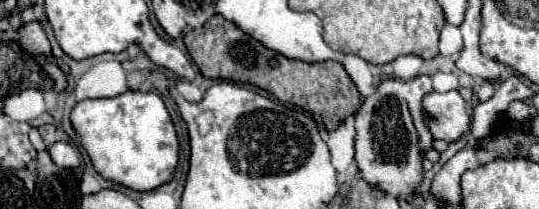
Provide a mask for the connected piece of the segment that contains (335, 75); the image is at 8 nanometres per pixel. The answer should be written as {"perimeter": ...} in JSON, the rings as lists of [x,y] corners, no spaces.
{"perimeter":[[[212,16],[202,28],[190,30],[184,36],[184,44],[192,60],[200,68],[202,76],[212,80],[220,78],[254,84],[270,92],[280,102],[290,102],[320,116],[328,132],[336,130],[342,120],[356,114],[362,104],[356,84],[340,62],[326,60],[320,64],[308,64],[300,60],[290,60],[278,52],[266,50],[260,42],[252,40],[246,32],[242,32],[238,26],[234,26],[222,16]]]}

